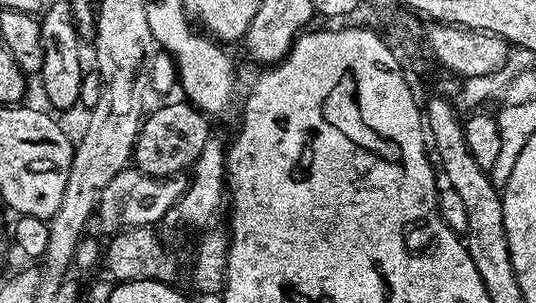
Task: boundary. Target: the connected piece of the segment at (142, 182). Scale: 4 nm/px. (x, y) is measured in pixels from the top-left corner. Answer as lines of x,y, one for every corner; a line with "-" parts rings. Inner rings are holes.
135,166
123,168
106,186
96,203
96,211
90,221
95,235
100,238
111,238
117,232
126,232
130,228
146,228
156,226
163,221
168,213
182,198
188,189
188,180
183,175
179,176
148,176

